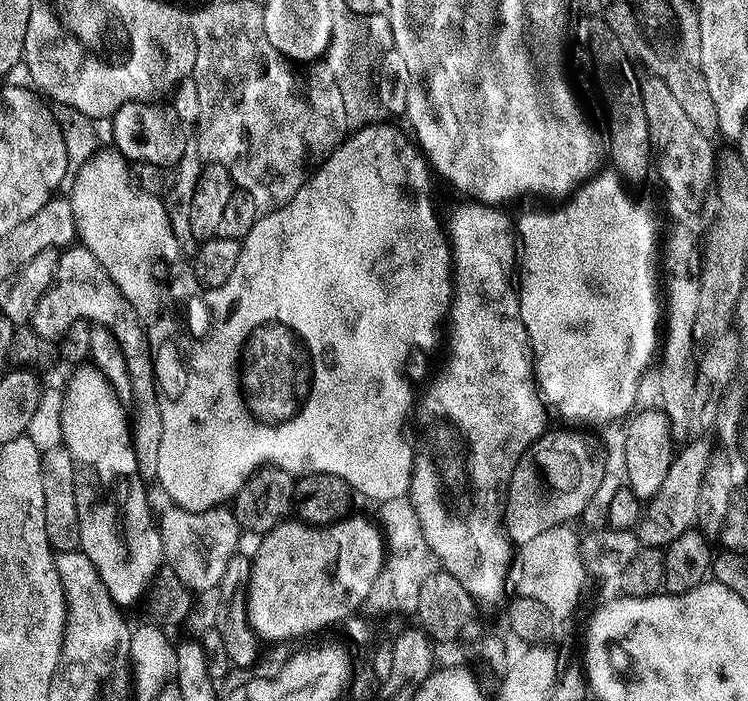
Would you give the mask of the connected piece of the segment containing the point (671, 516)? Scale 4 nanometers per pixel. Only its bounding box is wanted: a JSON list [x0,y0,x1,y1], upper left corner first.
[634,438,714,549]

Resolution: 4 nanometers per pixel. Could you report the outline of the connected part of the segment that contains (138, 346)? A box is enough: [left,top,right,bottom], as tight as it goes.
[30,246,162,482]

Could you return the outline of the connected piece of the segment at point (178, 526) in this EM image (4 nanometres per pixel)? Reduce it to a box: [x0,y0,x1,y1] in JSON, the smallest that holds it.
[158,503,242,593]

